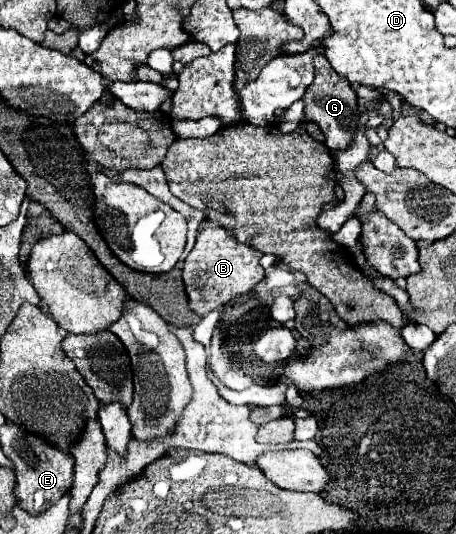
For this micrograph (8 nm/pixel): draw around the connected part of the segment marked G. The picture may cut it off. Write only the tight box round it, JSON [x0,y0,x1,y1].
[304,54,360,152]

